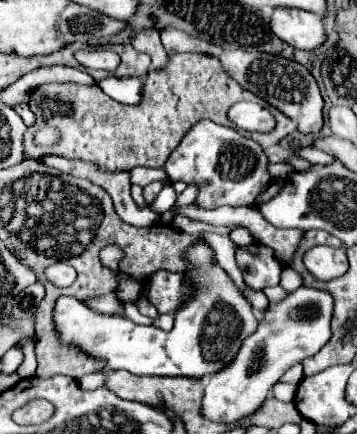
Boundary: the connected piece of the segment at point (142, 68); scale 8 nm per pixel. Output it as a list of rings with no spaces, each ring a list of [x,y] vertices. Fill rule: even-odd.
[[[111,45],[111,49],[115,53],[119,53],[121,57],[121,65],[113,71],[113,73],[93,73],[95,77],[109,77],[109,75],[115,75],[115,77],[129,77],[129,75],[145,75],[151,65],[151,58],[145,53],[139,53],[135,51],[131,45]]]

